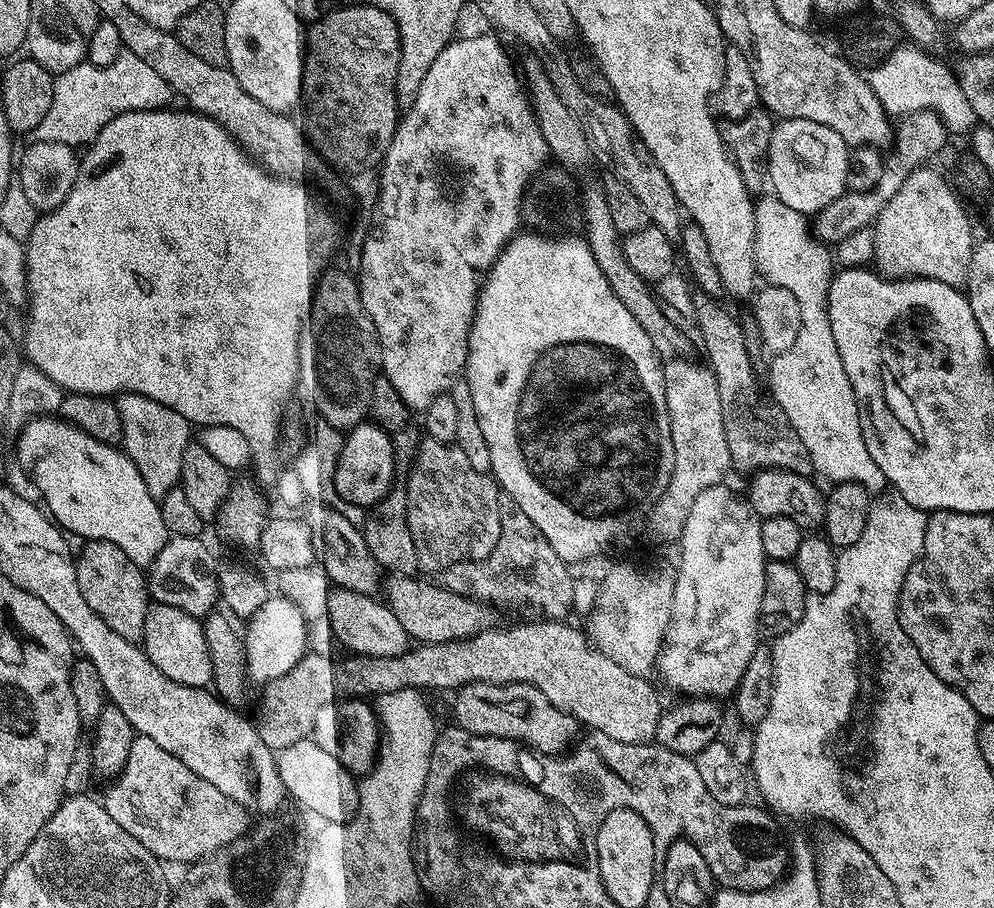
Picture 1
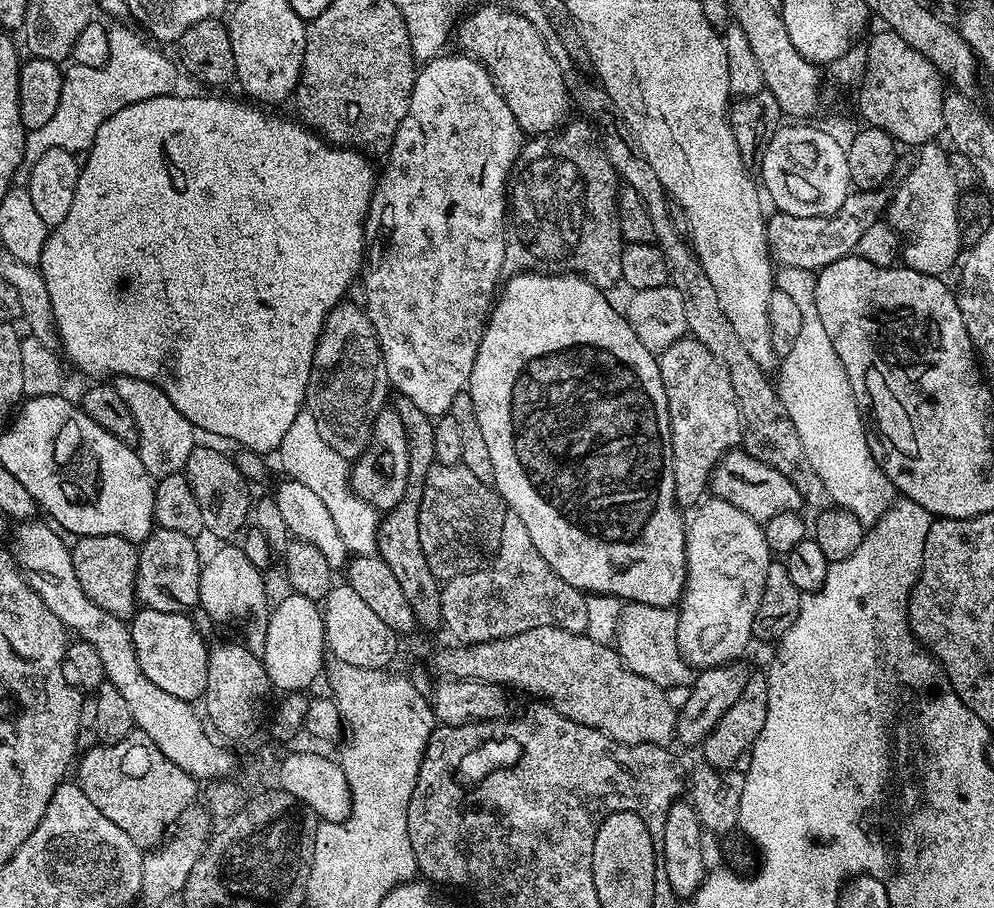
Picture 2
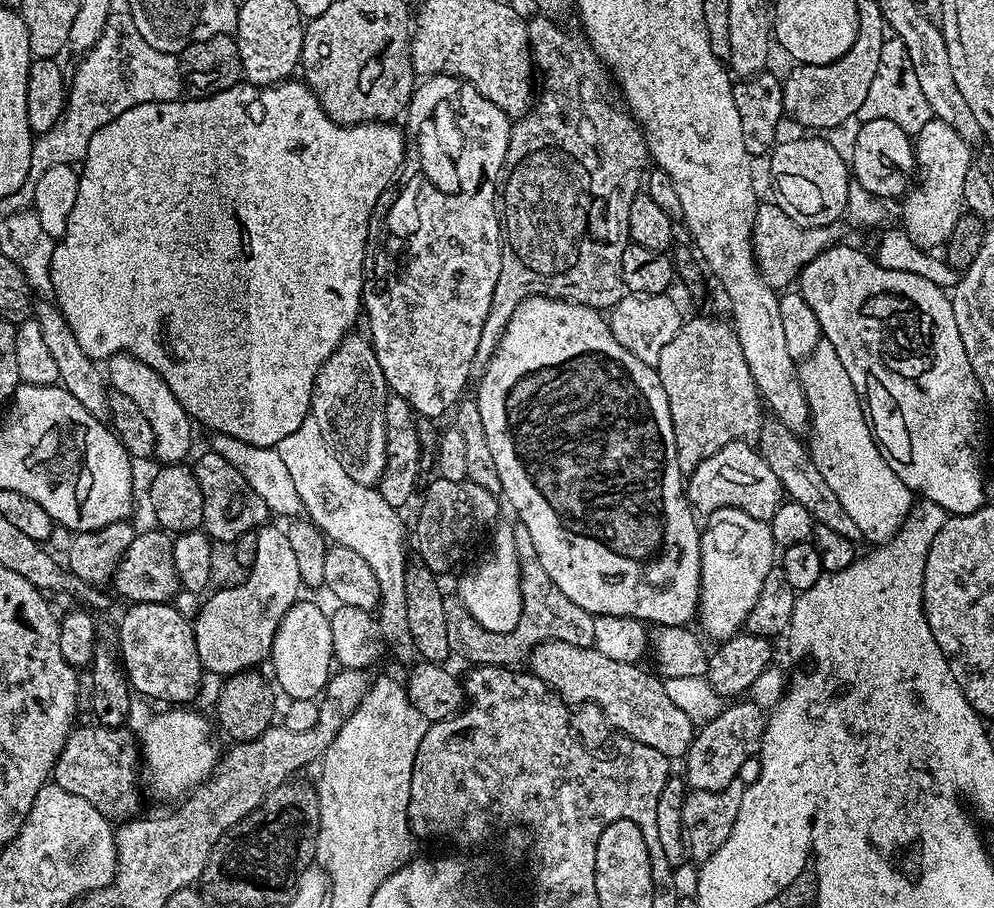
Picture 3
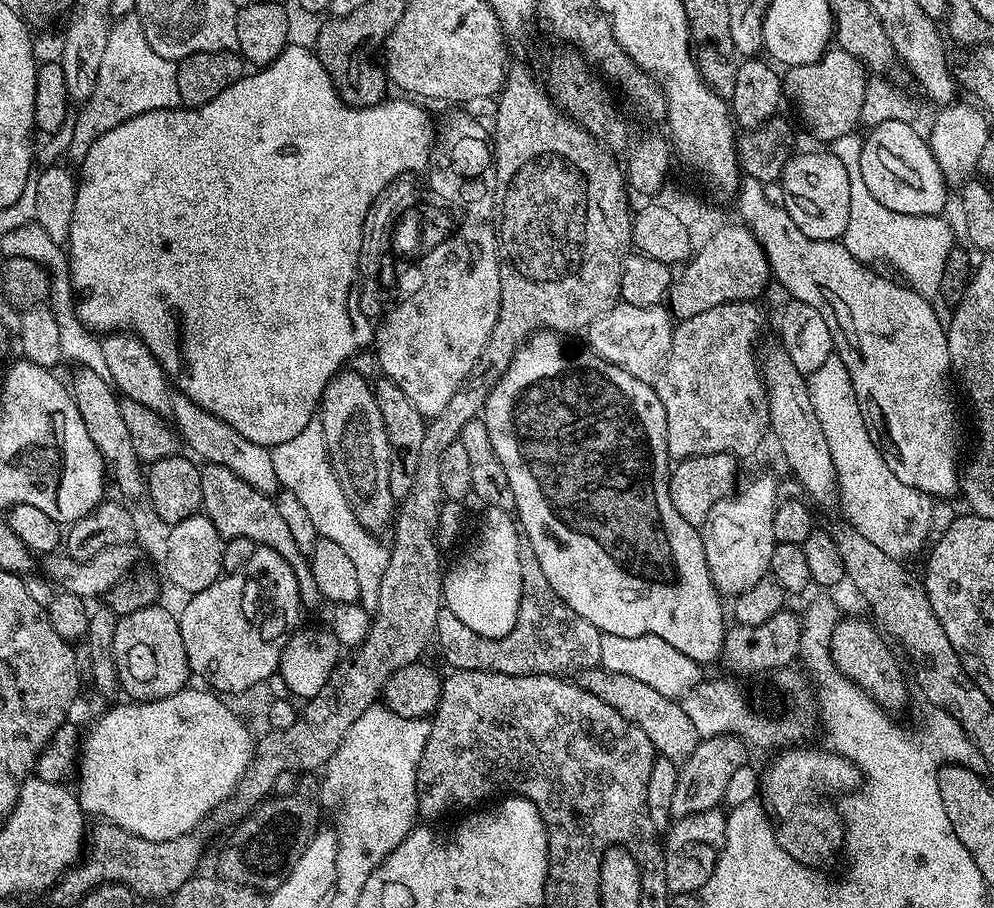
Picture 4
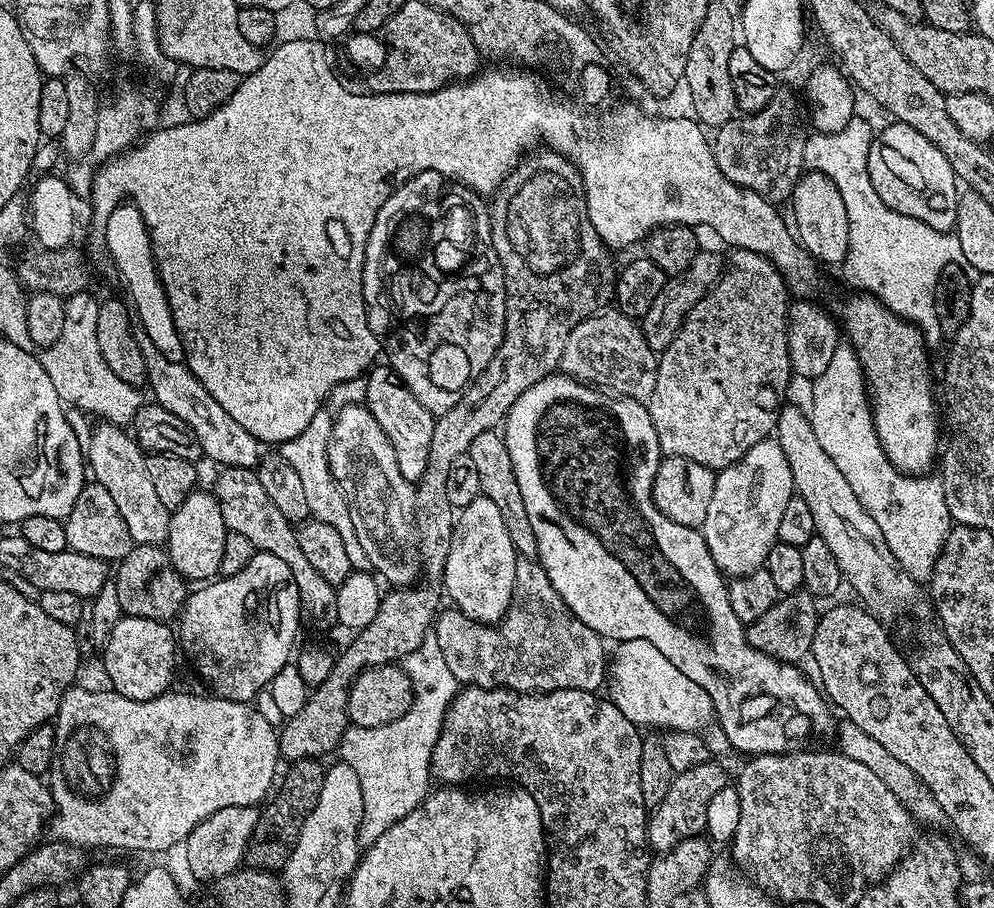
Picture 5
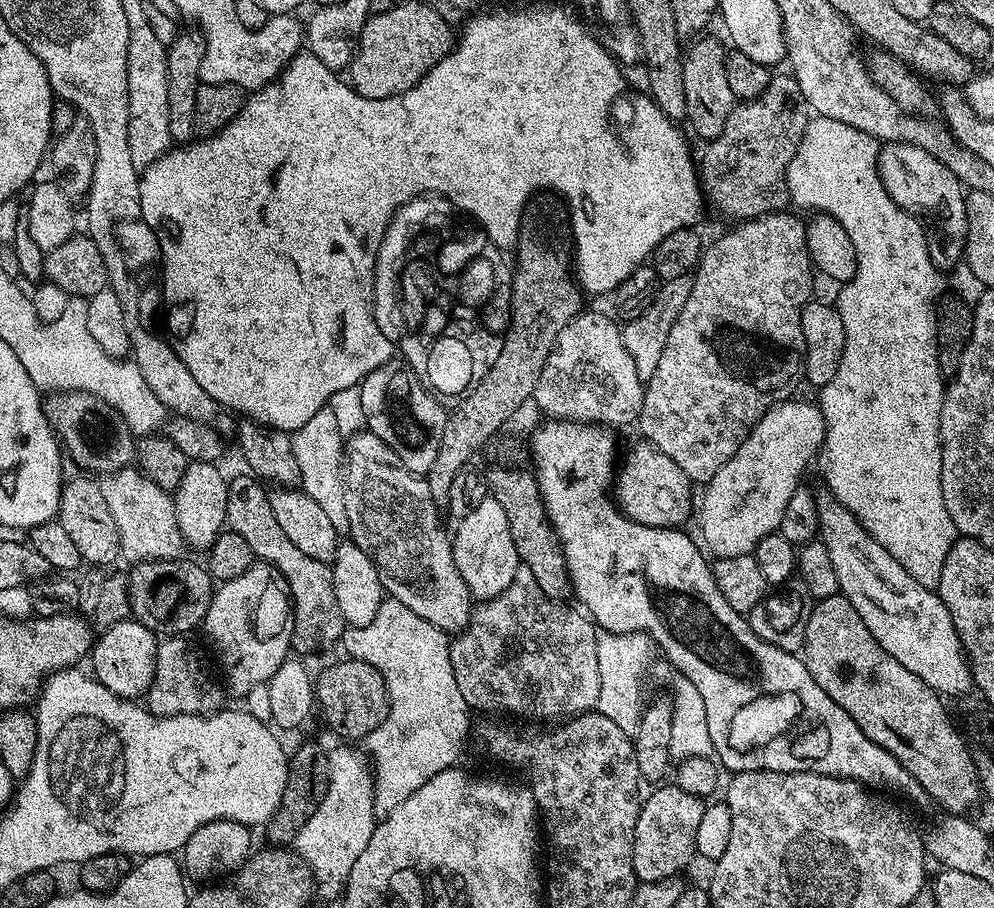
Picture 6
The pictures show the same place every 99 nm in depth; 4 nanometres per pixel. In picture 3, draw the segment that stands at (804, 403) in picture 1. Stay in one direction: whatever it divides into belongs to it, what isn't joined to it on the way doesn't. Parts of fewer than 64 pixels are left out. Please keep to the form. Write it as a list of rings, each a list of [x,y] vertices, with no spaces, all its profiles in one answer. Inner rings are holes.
[[[825,343],[799,361],[798,367],[802,390],[812,415],[810,451],[814,466],[818,466],[818,474],[826,478],[838,502],[842,502],[854,526],[858,526],[861,537],[865,541],[873,540],[871,543],[879,546],[892,536],[888,508],[900,506],[902,502],[914,502],[914,494],[906,482],[890,470],[886,458],[882,458],[876,439],[872,437],[872,425],[860,403],[860,395],[856,393],[854,382],[850,382],[850,374],[846,374],[846,366],[842,366],[838,359],[838,350]]]

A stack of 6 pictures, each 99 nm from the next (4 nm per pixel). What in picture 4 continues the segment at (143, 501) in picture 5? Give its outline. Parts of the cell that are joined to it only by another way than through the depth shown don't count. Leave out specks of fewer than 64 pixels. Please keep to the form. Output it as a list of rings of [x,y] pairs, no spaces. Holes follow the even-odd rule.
[[[76,370],[70,379],[70,391],[72,401],[78,406],[78,414],[82,414],[82,422],[86,422],[90,439],[102,454],[111,483],[113,480],[124,496],[143,497],[146,492],[146,472],[138,454],[134,454],[134,446],[130,446],[130,434],[122,418],[121,397],[105,377],[87,370]]]

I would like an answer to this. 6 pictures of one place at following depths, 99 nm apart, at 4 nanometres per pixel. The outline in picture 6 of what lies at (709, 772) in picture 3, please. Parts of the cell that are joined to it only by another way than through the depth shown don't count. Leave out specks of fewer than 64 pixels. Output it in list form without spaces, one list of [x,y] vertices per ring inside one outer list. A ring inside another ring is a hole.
[[[664,782],[653,788],[656,789],[649,796],[647,793],[643,797],[638,826],[634,826],[634,874],[637,881],[646,884],[679,877],[680,871],[694,859],[695,838],[706,807],[701,797],[680,789],[675,782]]]

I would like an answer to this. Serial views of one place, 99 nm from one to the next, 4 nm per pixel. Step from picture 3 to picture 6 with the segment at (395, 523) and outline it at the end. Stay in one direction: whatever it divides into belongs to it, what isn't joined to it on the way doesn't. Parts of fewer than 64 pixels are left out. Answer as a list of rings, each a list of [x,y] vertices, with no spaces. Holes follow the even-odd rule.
[[[324,407],[306,422],[297,432],[291,433],[294,446],[294,459],[298,461],[300,471],[299,487],[323,510],[330,522],[334,522],[337,533],[344,534],[349,531],[346,518],[346,498],[342,483],[342,463],[345,437],[340,436],[340,420],[331,412],[331,407]]]

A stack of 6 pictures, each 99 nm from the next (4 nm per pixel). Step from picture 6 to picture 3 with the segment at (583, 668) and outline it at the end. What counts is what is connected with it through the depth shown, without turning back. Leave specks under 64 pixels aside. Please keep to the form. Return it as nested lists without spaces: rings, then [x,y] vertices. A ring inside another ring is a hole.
[[[517,523],[514,527],[516,553],[520,559],[520,593],[522,594],[522,614],[518,618],[518,626],[506,634],[487,632],[465,610],[459,599],[448,598],[444,601],[446,614],[446,638],[450,638],[450,646],[455,655],[469,660],[469,665],[498,664],[501,666],[519,665],[519,660],[527,661],[533,650],[547,640],[561,640],[570,646],[593,647],[595,616],[582,610],[550,582],[550,574],[542,570],[542,562],[538,562],[538,550],[534,550],[534,541],[530,538],[530,530]]]

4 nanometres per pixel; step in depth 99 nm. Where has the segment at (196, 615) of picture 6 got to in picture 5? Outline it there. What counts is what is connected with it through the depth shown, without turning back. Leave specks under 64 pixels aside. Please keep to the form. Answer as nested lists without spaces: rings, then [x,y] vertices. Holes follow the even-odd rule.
[[[133,544],[130,554],[118,561],[120,601],[124,615],[172,622],[180,616],[188,600],[190,584],[172,564],[159,544]]]

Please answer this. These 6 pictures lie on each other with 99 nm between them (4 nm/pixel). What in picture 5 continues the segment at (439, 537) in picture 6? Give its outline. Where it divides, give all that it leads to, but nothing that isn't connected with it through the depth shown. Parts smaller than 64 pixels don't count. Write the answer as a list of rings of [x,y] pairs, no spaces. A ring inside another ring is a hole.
[[[363,403],[348,404],[340,413],[335,413],[328,443],[328,461],[332,477],[346,498],[358,543],[366,554],[371,571],[377,577],[385,576],[392,586],[415,585],[422,572],[414,518],[416,490],[411,482],[402,478],[390,438],[386,438],[382,426],[378,426],[378,418],[374,418]]]

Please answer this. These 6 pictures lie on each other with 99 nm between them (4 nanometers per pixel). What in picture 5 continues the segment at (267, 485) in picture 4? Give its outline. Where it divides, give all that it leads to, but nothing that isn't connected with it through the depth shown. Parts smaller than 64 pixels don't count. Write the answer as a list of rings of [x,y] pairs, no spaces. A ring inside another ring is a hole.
[[[133,321],[134,336],[141,347],[142,358],[145,359],[148,379],[147,387],[152,388],[153,401],[162,406],[170,414],[177,415],[186,422],[198,438],[204,452],[203,457],[216,462],[218,466],[255,469],[262,455],[258,440],[241,425],[210,394],[196,375],[189,370],[184,362],[171,362],[160,353],[146,334],[140,322]]]

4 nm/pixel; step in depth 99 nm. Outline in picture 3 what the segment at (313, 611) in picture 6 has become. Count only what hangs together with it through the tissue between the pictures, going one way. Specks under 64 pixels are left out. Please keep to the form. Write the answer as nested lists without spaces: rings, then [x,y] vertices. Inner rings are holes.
[[[205,450],[200,457],[198,456],[195,457],[194,467],[198,486],[202,486],[203,531],[213,541],[235,542],[242,534],[256,532],[258,528],[269,523],[270,513],[265,502],[250,488],[249,483],[230,461],[211,450]]]

